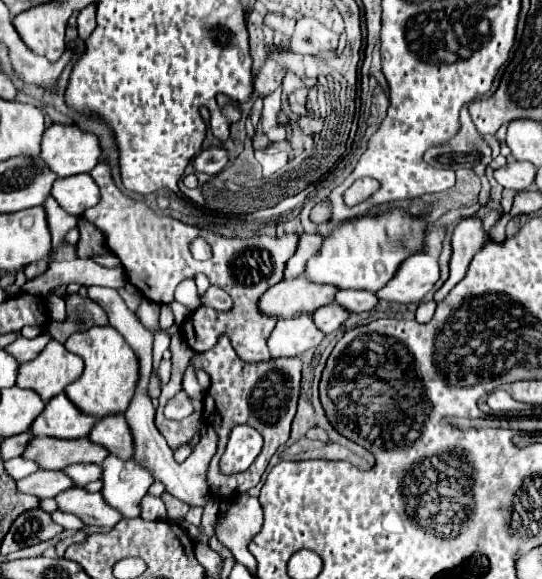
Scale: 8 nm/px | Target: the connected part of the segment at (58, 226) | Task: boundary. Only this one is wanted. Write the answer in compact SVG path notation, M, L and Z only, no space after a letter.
M47 196L43 208L45 208L45 212L47 212L49 232L51 232L51 240L53 240L53 246L51 246L53 250L51 250L51 256L49 256L47 260L53 262L53 254L55 254L55 250L63 244L65 234L67 234L73 226L77 226L77 222L75 222L75 216L67 214L65 210L61 210L61 206L55 202L53 196Z

